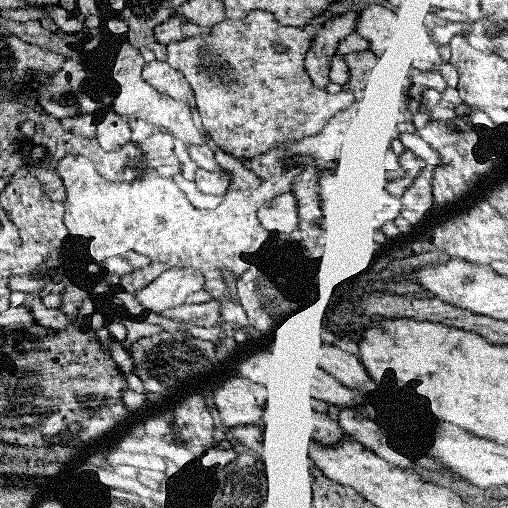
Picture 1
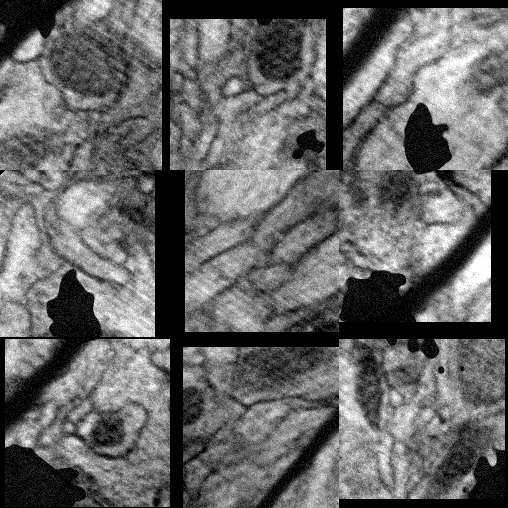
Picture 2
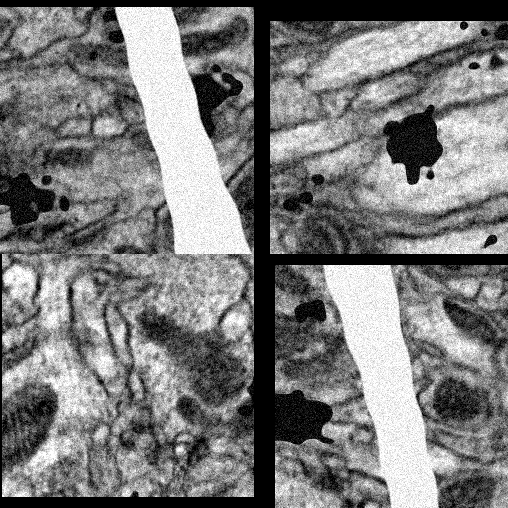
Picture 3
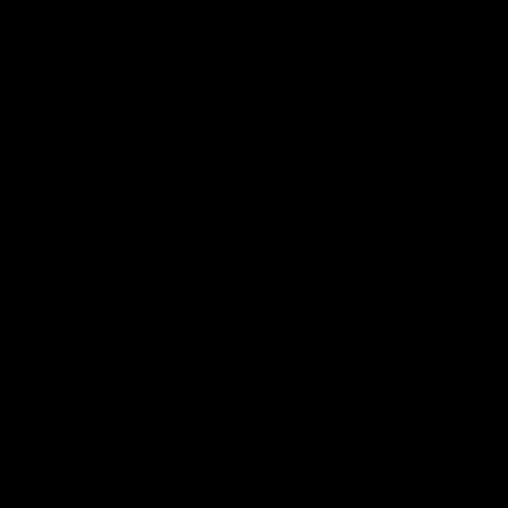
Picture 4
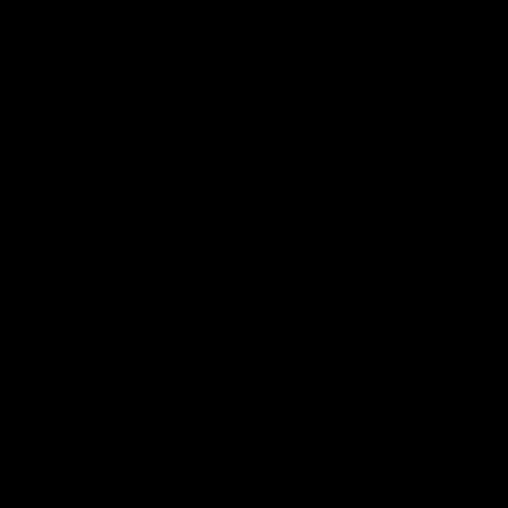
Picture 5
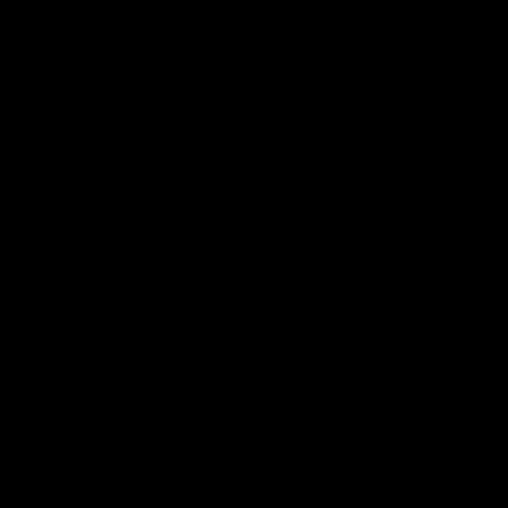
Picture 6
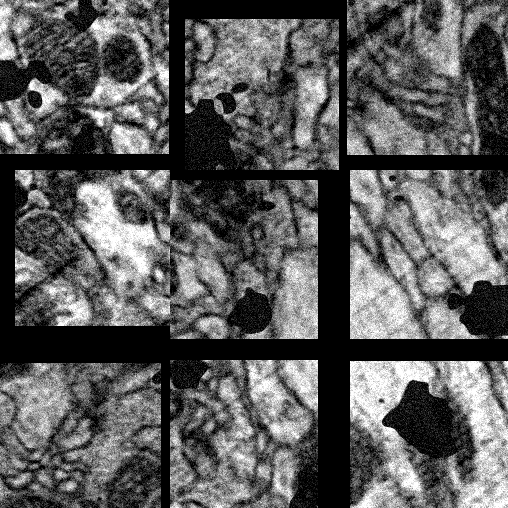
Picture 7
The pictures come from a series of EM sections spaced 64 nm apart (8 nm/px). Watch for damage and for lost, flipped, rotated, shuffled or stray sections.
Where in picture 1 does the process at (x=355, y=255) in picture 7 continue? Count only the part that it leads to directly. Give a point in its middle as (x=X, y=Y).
(x=496, y=391)

